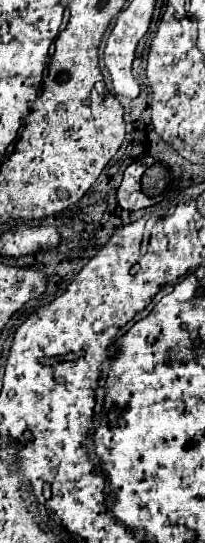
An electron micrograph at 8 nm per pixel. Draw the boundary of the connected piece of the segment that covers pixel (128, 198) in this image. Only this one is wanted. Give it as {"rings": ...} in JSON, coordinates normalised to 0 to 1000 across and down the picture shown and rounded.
{"rings":[[[678,297],[639,300],[610,319],[600,319],[600,333],[571,348],[571,370],[610,389],[659,389],[659,385],[698,385],[727,378],[756,378],[766,370],[785,370],[785,363],[717,363],[707,355],[688,355],[688,322],[717,308]]]}

